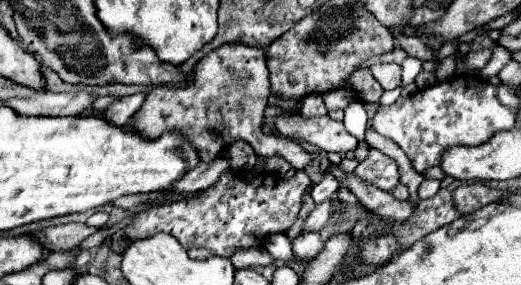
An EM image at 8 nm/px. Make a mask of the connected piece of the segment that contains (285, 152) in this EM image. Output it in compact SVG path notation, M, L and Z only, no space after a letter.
M225 44L209 52L193 70L193 84L187 88L151 88L139 112L131 120L133 132L147 140L157 140L165 132L179 132L189 144L197 146L203 162L217 158L229 144L243 140L255 148L259 156L281 156L295 170L305 170L311 156L293 140L275 134L263 134L263 110L271 96L269 70L265 52L245 44Z

